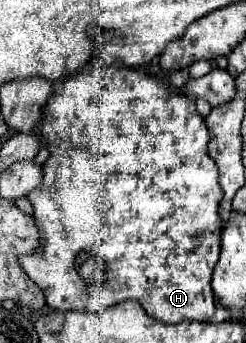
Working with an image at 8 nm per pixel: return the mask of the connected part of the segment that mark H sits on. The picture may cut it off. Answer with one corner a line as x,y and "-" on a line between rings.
93,57
81,71
71,75
63,82
63,91
53,93
43,111
41,137
47,141
49,159
43,165
43,183
27,199
33,205
33,219
41,231
40,245
35,255
19,257
21,267
27,275
41,287
45,301
49,307
57,311
103,311
115,303
137,299
143,309
157,321
163,323
179,323
183,319
205,321
215,313
215,297
211,291
211,275
219,261
219,233
223,229
223,221
219,217
219,205
223,193
217,183
215,161
207,155
209,129
203,117
195,109
195,101
185,97
183,93
167,87
163,81
125,67
121,61
113,61
111,65
103,63
99,57

